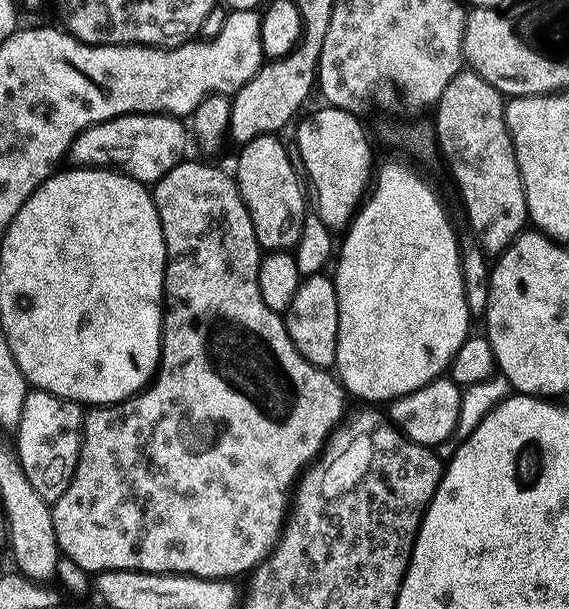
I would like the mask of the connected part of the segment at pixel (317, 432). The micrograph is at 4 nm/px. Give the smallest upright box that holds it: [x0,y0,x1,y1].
[54,160,350,580]

